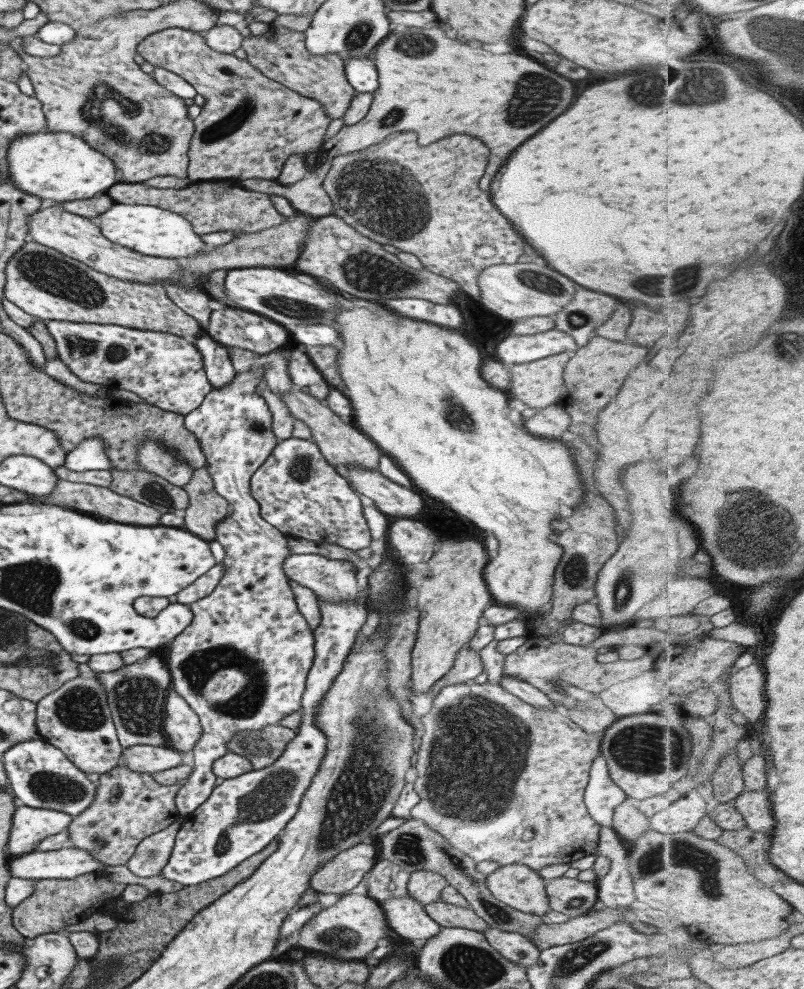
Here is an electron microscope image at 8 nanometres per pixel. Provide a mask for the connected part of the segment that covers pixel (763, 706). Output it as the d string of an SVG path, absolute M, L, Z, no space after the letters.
M759 664L731 671L728 688L734 708L738 711L740 720L746 724L759 720L767 710L765 682L767 678Z

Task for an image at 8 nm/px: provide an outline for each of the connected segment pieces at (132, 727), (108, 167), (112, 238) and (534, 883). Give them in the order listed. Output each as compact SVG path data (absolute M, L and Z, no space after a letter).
M149 656L135 664L124 664L111 672L98 672L96 679L106 694L111 720L115 727L115 736L122 750L131 746L168 747L177 753L189 752L201 737L201 726L197 716L185 701L172 689L170 672L159 657Z
M43 130L17 135L8 144L6 161L8 179L19 190L40 200L50 198L55 203L103 195L111 184L117 182L111 160L70 132Z
M114 203L103 214L93 218L92 223L99 228L99 234L105 240L143 256L181 260L205 250L199 235L195 235L191 224L187 224L187 220L167 209L151 205Z
M522 864L499 865L486 875L487 890L516 911L543 917L550 909L544 891L545 880Z

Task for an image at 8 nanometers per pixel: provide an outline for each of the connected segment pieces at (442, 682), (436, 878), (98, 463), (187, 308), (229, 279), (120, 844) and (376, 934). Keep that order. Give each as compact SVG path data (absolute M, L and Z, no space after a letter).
M469 647L457 651L453 666L445 676L442 676L433 687L428 690L429 696L435 696L436 692L447 685L459 684L471 680L483 670L483 664L478 651Z
M428 870L410 872L406 892L422 905L437 902L441 889L447 884L440 874Z
M98 436L84 438L71 452L64 456L64 466L73 472L85 470L109 470L110 462L103 452Z
M162 282L162 286L167 298L175 306L194 318L202 329L207 326L212 310L207 307L211 298L205 292L187 289L178 282Z
M231 268L226 272L223 287L223 293L227 299L235 303L235 308L267 317L282 326L333 324L340 306L331 298L331 294L323 294L325 291L332 291L327 285L324 285L323 290L311 288L284 272L283 268Z
M119 765L101 774L98 781L94 799L83 812L72 817L65 829L71 841L70 848L88 852L105 866L125 865L144 837L167 828L173 821L180 821L174 798L185 781L162 786L154 782L151 775Z
M347 893L331 906L319 911L299 929L294 948L303 950L305 954L319 954L337 960L368 961L368 954L375 948L377 940L385 936L387 928L379 902L367 895Z

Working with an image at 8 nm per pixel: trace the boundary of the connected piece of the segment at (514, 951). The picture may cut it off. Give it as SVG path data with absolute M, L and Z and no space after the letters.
M488 927L482 931L486 941L509 962L527 967L537 962L540 951L528 937Z

